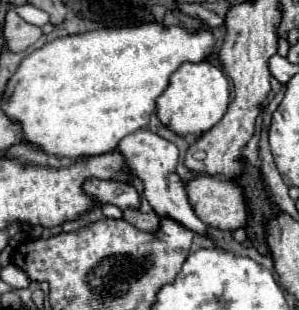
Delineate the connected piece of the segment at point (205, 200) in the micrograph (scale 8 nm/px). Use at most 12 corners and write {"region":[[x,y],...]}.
{"region":[[215,176],[187,184],[195,214],[211,228],[247,222],[239,184]]}

